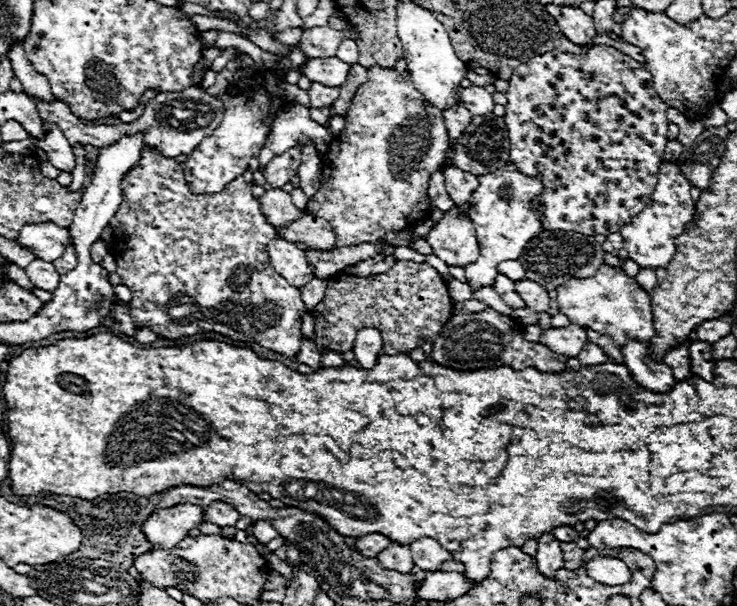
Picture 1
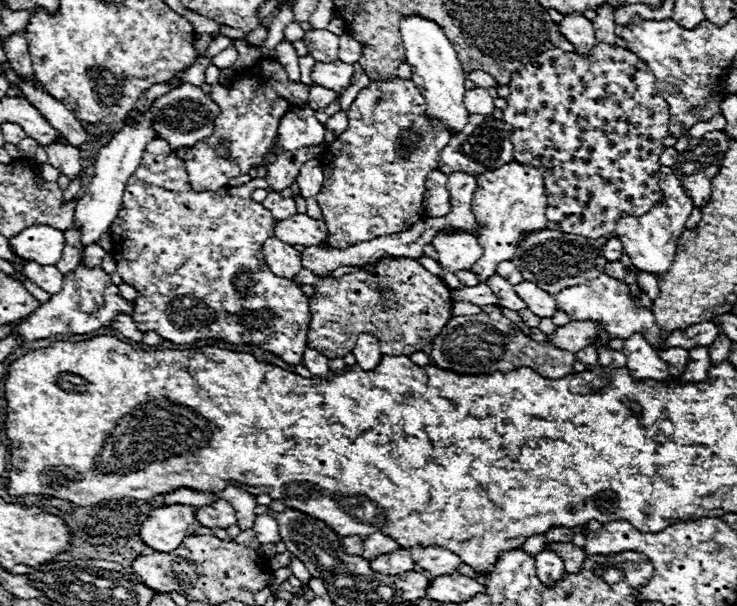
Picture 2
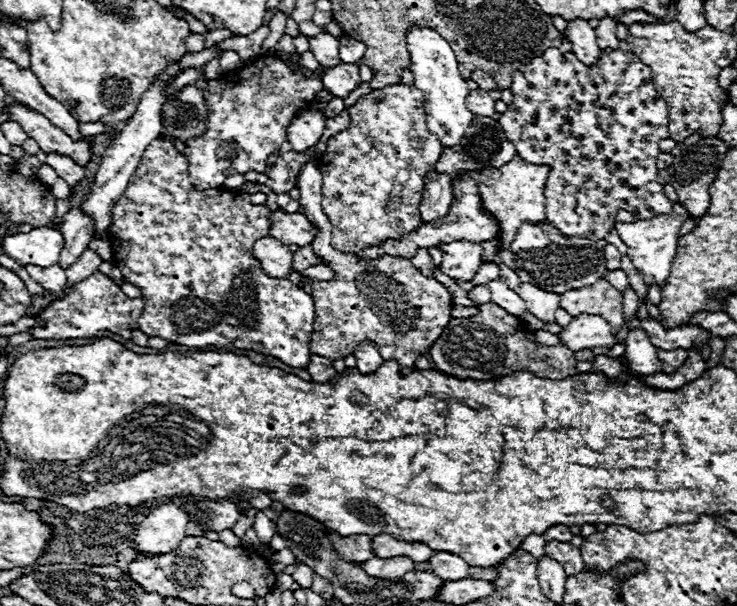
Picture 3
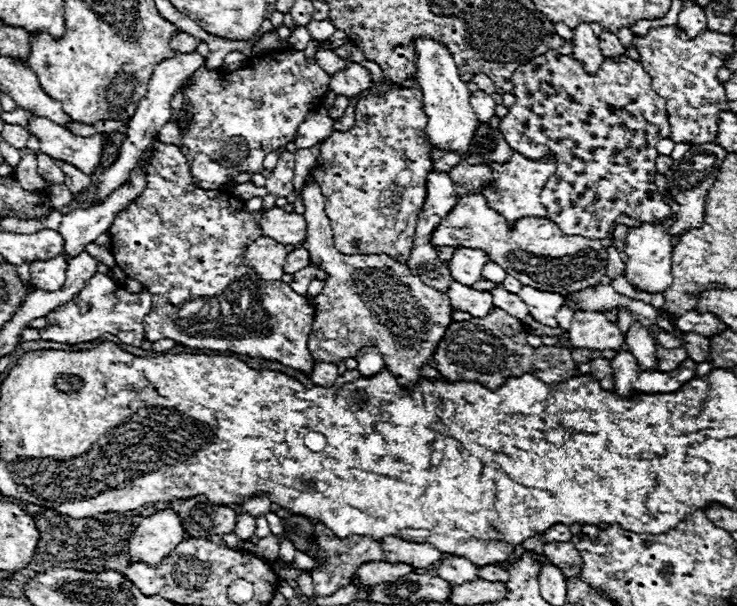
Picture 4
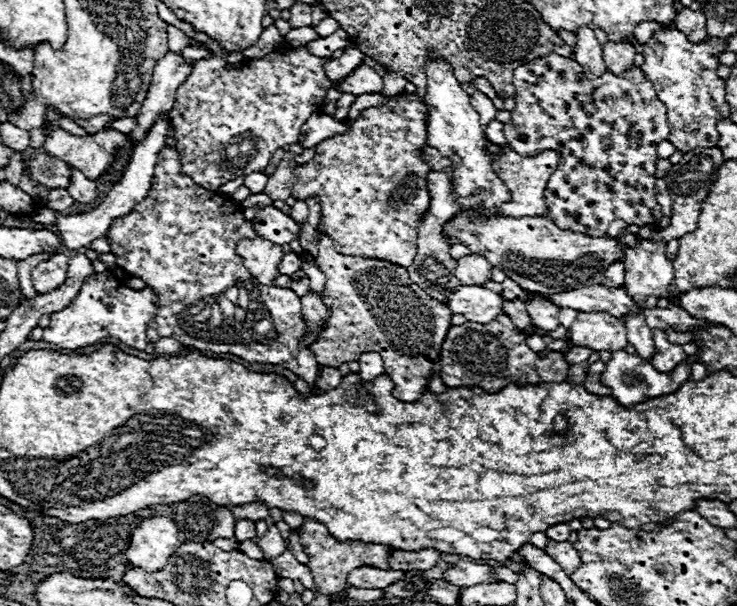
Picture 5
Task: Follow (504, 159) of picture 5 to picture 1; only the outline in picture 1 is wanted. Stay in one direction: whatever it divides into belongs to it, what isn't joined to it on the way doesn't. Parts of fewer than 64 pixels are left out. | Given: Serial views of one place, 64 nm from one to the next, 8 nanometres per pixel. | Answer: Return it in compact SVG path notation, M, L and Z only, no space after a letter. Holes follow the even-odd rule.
M506 164L496 172L478 176L478 188L470 200L470 218L476 228L476 238L480 246L480 256L476 262L464 268L468 284L472 290L482 286L492 286L498 274L498 264L504 260L516 260L538 232L542 232L540 212L530 206L532 198L542 194L540 176L526 176L516 170L514 164Z

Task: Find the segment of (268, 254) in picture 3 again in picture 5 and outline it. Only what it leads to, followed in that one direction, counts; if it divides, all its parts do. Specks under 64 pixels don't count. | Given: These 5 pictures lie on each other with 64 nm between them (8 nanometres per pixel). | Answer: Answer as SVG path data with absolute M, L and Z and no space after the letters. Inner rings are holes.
M264 238L254 240L238 240L236 242L236 254L242 258L244 266L258 278L262 284L270 284L278 276L278 262L284 256L282 246L266 242Z

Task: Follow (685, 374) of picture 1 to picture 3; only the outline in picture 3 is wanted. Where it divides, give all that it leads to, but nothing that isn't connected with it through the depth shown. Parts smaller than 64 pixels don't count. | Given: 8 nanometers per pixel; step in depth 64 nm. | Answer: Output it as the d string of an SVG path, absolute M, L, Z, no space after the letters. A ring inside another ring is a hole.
M658 348L658 358L662 358L662 370L666 374L674 372L676 368L680 368L684 364L686 356L688 356L688 352L684 348L676 348L676 350L662 350L662 348Z

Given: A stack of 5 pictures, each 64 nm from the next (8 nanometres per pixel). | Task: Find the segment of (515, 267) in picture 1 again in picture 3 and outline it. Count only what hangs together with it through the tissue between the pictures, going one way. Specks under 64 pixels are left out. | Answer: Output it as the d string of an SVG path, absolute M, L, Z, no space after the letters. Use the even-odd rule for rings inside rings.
M500 264L500 276L504 278L504 282L506 282L506 286L510 286L510 290L516 290L522 282L520 282L520 278L516 276L516 272L514 270L510 270L508 266L504 266L504 264Z

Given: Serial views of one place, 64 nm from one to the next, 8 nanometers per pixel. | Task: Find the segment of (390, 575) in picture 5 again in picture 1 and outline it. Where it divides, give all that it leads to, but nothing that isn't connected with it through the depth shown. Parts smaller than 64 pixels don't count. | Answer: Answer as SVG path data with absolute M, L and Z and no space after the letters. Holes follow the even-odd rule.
M392 544L390 548L382 550L378 556L378 562L384 570L396 570L396 572L410 572L414 568L414 562L412 562L412 552L408 546L402 546L402 544Z

